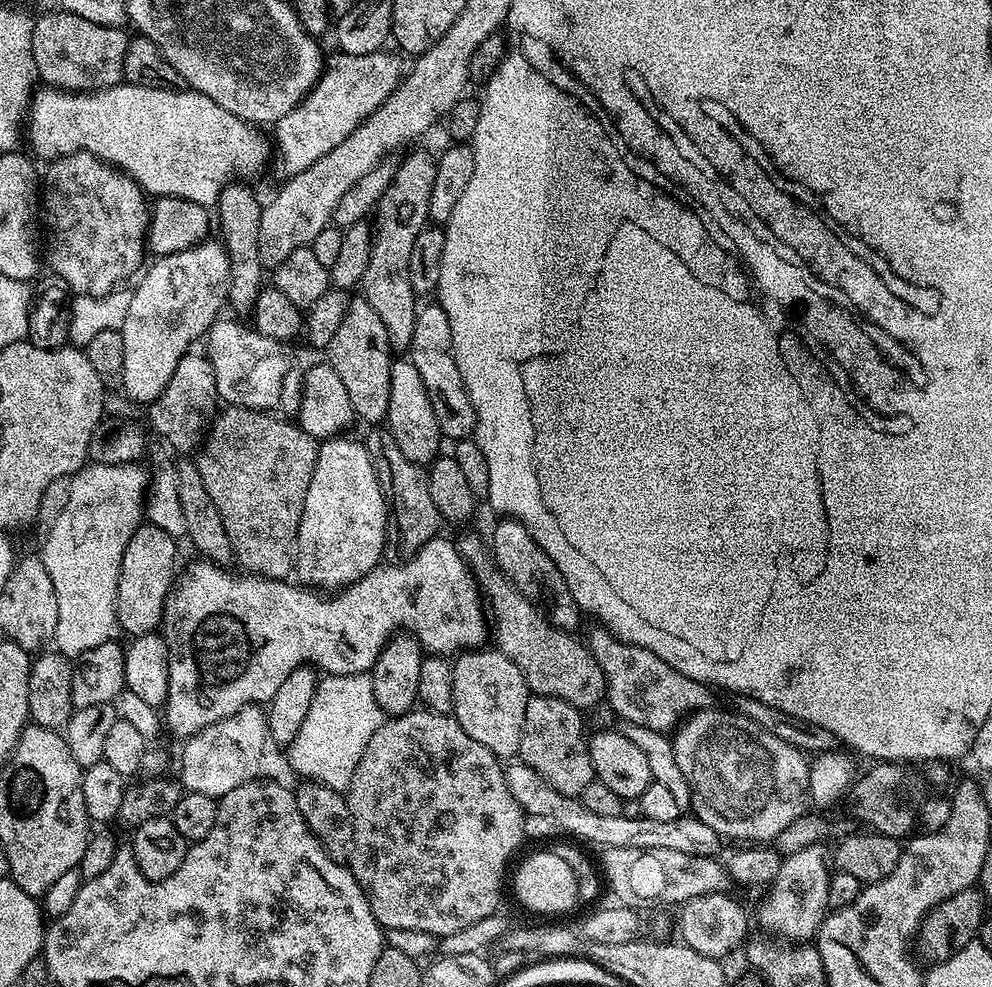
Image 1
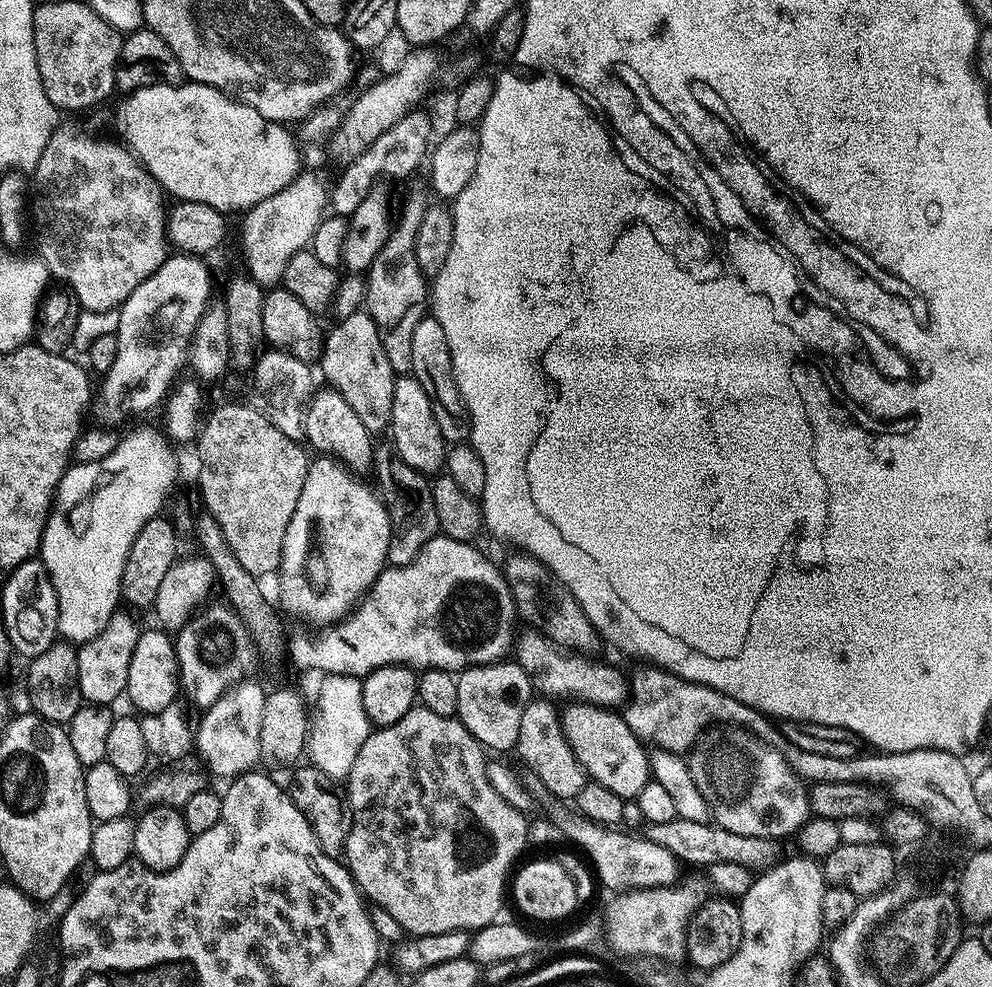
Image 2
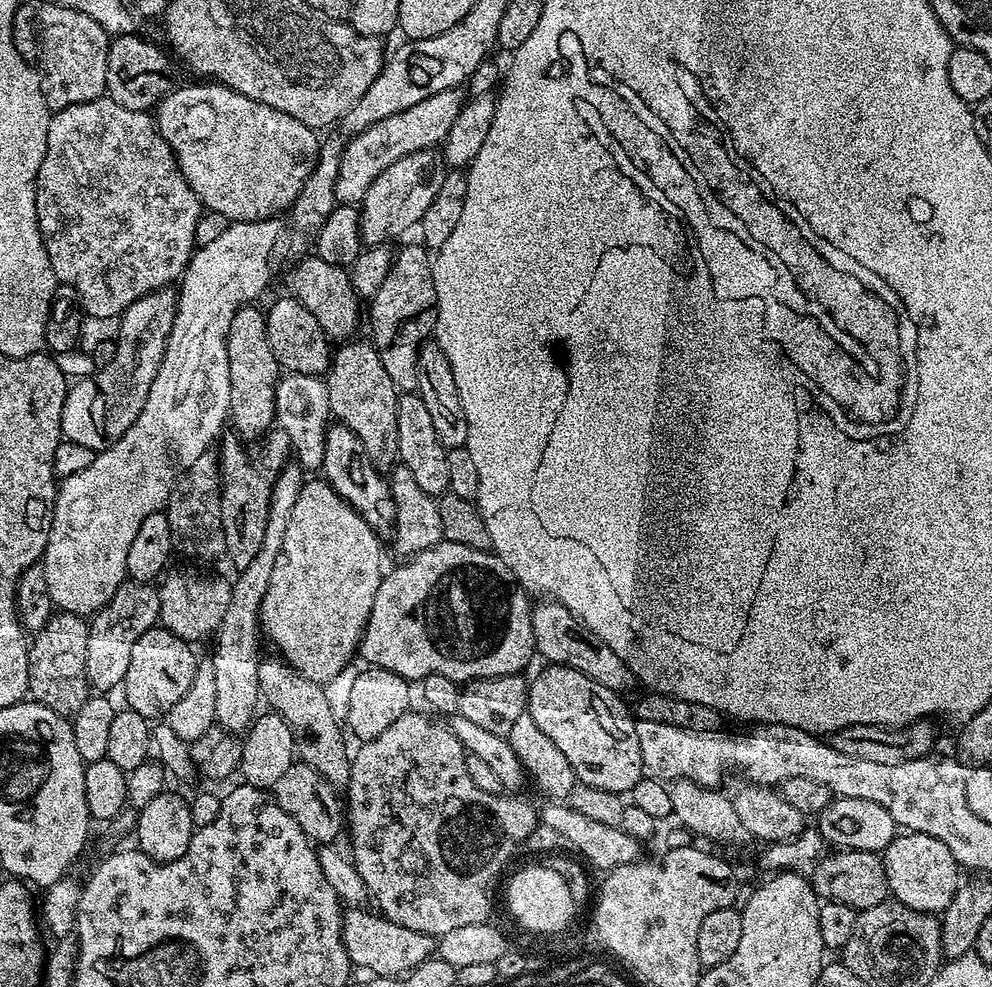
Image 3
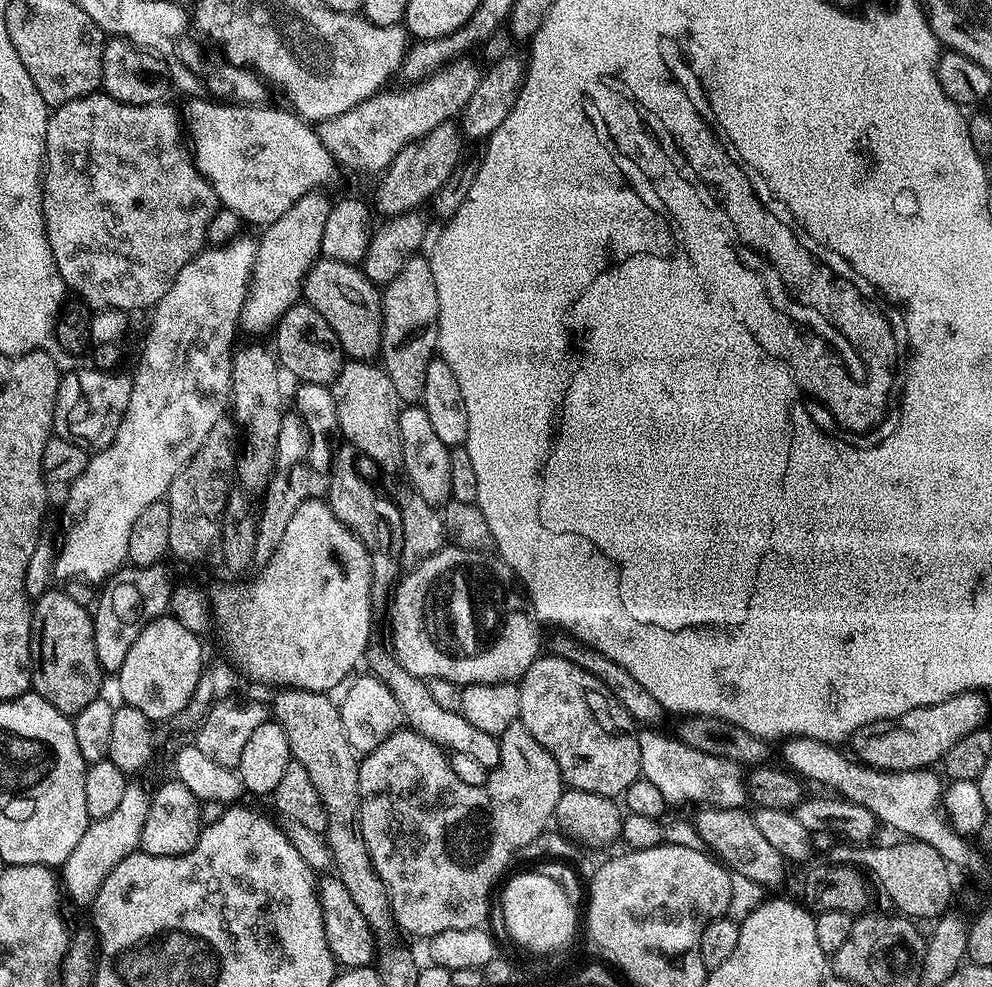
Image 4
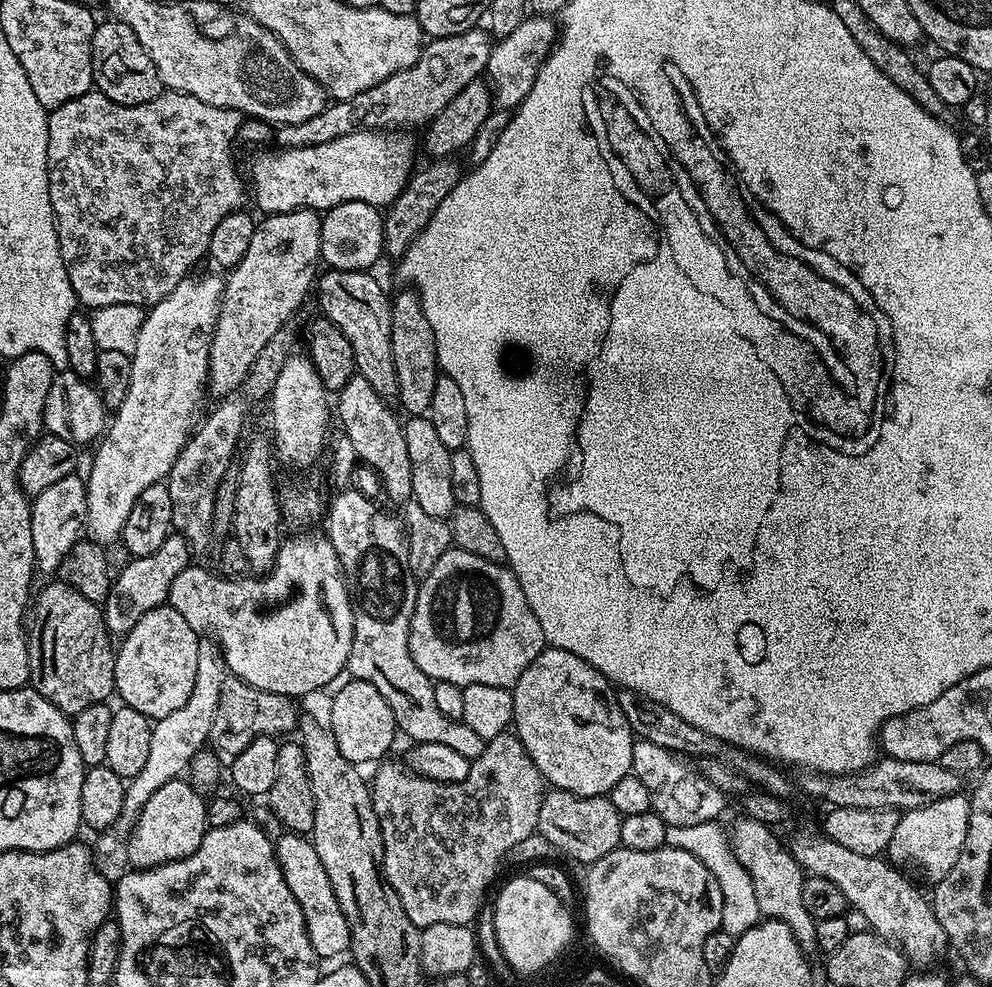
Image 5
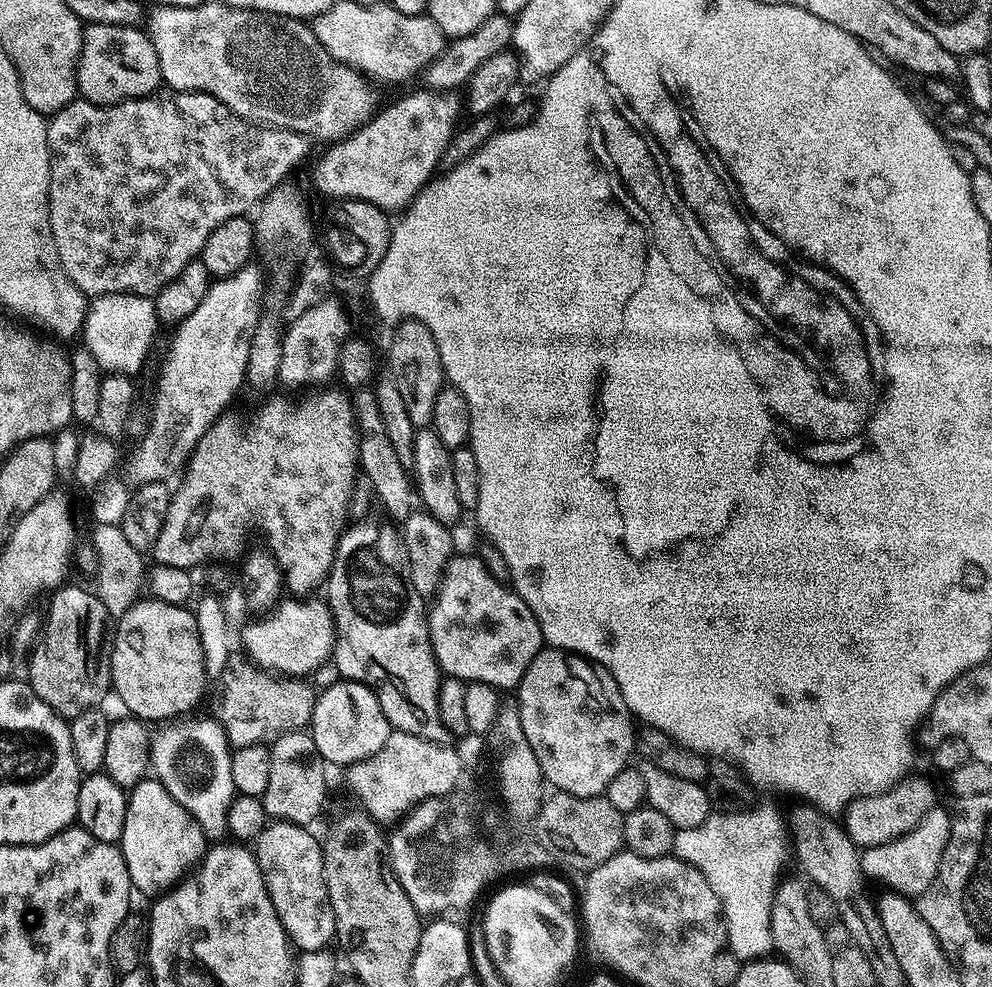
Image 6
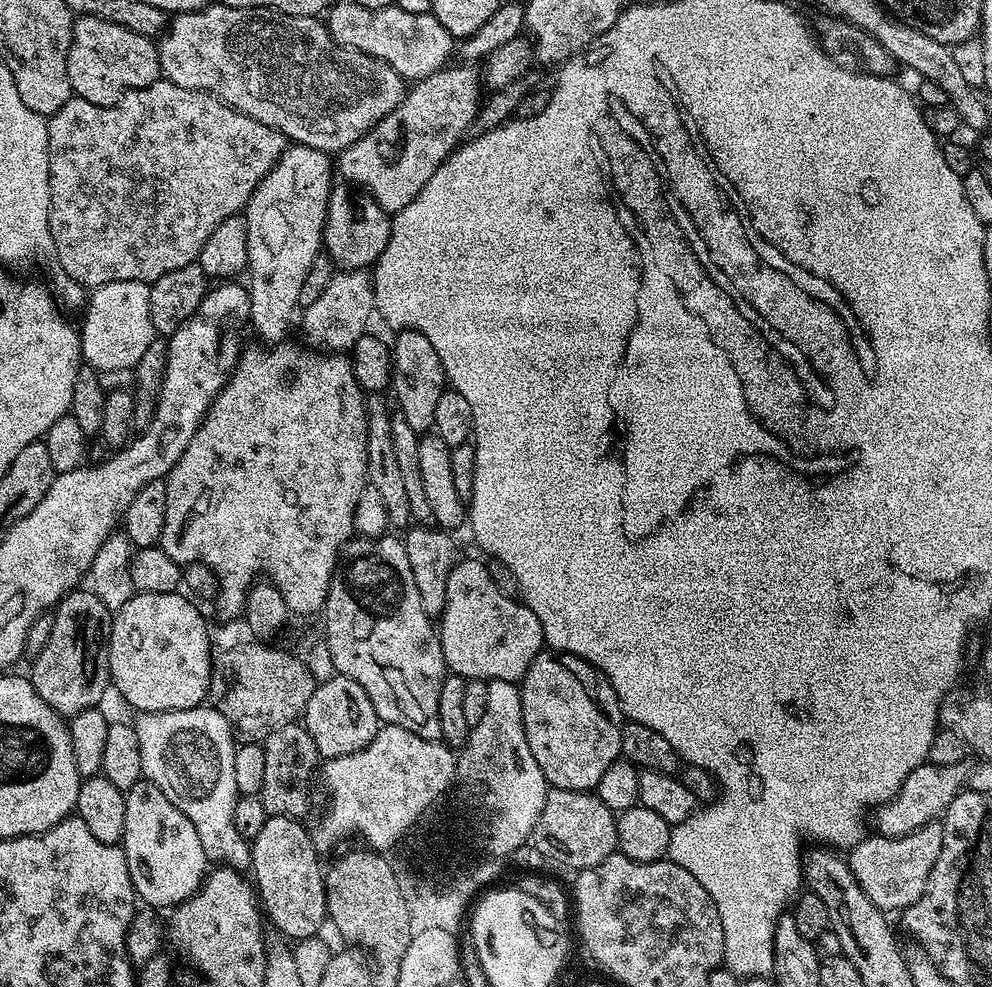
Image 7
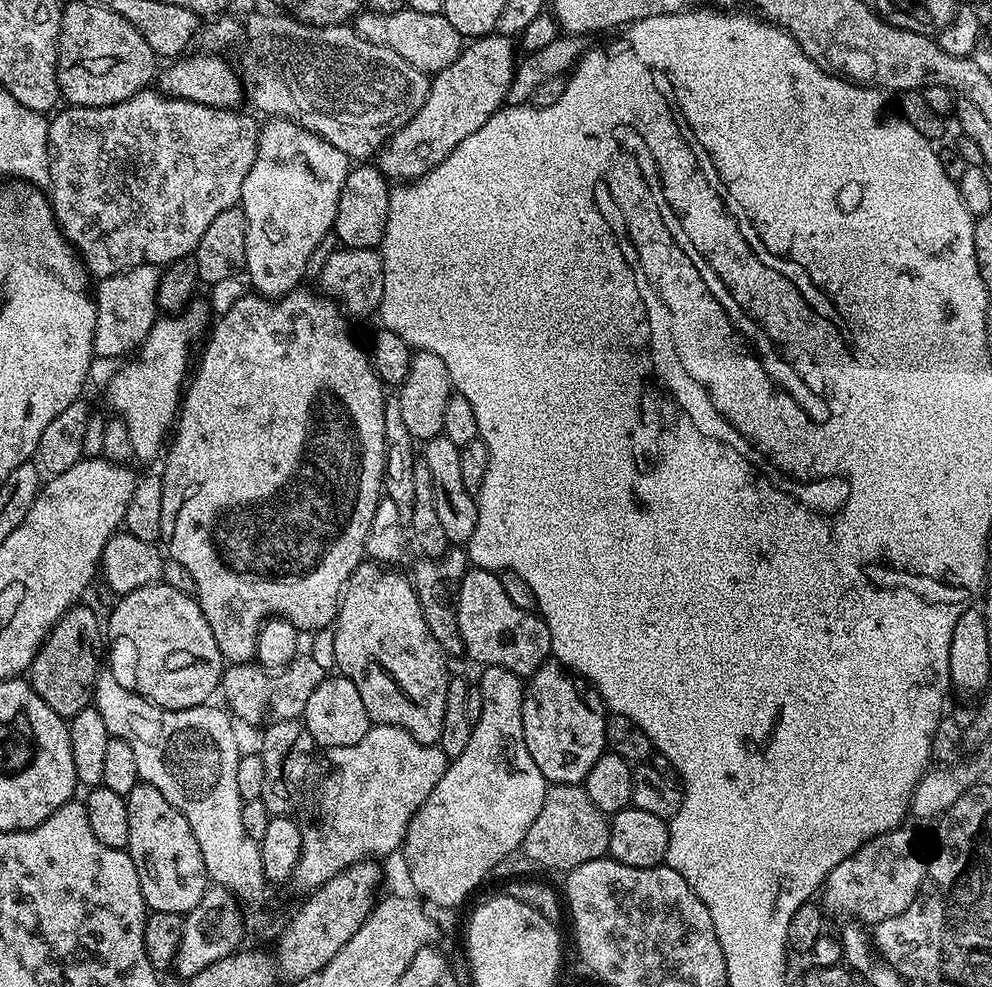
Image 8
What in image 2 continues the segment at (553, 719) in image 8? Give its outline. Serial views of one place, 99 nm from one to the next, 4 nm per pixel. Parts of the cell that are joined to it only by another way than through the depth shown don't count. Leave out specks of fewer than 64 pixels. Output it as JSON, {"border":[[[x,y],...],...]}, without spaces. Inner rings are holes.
{"border":[[[572,702],[568,705],[568,709],[563,709],[560,727],[585,773],[595,783],[606,786],[606,790],[614,790],[614,794],[623,800],[635,800],[642,786],[646,786],[650,779],[650,756],[645,745],[641,744],[630,726],[626,726],[619,711],[585,702]]]}

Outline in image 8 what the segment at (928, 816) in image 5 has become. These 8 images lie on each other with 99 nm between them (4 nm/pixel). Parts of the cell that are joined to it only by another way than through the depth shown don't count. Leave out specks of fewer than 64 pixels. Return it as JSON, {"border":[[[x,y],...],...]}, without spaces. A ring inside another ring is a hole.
{"border":[[[901,826],[892,832],[878,834],[878,838],[866,842],[858,851],[850,854],[850,858],[846,858],[846,862],[842,862],[838,866],[834,866],[834,870],[830,870],[830,874],[822,885],[822,897],[824,896],[822,908],[825,913],[833,912],[836,916],[848,916],[844,918],[855,918],[865,925],[875,926],[886,918],[894,918],[894,914],[902,914],[902,910],[906,910],[906,906],[910,906],[910,902],[914,902],[924,881],[928,860],[926,852],[924,856],[923,850],[920,849],[919,838],[914,833],[907,832],[906,829],[907,827]]]}

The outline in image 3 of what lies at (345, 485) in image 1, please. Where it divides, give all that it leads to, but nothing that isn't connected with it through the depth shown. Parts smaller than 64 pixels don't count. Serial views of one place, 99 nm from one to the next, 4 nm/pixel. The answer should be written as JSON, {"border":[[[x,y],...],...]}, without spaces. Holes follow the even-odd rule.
{"border":[[[323,478],[309,479],[304,483],[298,494],[298,502],[294,502],[294,511],[290,514],[290,526],[286,526],[286,538],[282,538],[282,550],[274,562],[274,574],[270,574],[270,584],[266,590],[266,596],[262,598],[260,603],[259,627],[262,629],[267,643],[269,640],[270,643],[276,644],[275,651],[287,660],[288,665],[294,670],[298,670],[306,678],[313,680],[315,684],[329,684],[343,668],[349,667],[353,663],[352,655],[354,657],[357,655],[360,638],[364,634],[364,627],[368,625],[370,610],[374,606],[374,594],[378,590],[382,579],[382,571],[380,572],[380,540],[381,537],[377,532],[328,485],[327,480]]]}

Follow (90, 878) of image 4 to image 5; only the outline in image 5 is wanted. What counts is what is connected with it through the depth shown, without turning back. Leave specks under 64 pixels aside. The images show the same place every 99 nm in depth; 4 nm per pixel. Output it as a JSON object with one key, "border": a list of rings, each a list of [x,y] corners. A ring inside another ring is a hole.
{"border":[[[211,638],[201,639],[198,646],[198,670],[194,674],[194,690],[190,690],[190,698],[178,709],[166,714],[166,718],[155,721],[150,734],[150,751],[142,770],[134,774],[124,785],[122,798],[122,814],[118,814],[118,822],[114,822],[99,833],[94,843],[94,859],[96,869],[115,882],[129,871],[128,839],[132,837],[132,828],[138,822],[138,814],[142,814],[142,806],[150,802],[161,786],[166,782],[179,780],[189,771],[193,758],[205,751],[209,743],[214,714],[217,713],[218,698],[221,697],[222,684],[230,675],[224,653]]]}

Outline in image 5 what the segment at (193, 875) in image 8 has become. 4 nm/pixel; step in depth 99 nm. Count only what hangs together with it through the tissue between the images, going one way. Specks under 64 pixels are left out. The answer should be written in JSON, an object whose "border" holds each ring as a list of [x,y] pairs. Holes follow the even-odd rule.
{"border":[[[187,779],[171,780],[161,786],[156,793],[142,806],[142,814],[138,814],[138,822],[132,828],[132,837],[128,839],[128,862],[133,869],[157,868],[175,860],[186,858],[198,850],[205,832],[208,831],[208,806],[205,797]]]}

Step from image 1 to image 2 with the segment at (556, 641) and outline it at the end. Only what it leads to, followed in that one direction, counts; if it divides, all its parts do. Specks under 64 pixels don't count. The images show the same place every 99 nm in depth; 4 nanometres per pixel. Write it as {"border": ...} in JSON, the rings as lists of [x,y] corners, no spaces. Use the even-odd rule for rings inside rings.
{"border":[[[524,630],[519,633],[518,639],[514,644],[514,660],[515,663],[522,666],[522,670],[526,670],[533,689],[545,697],[570,696],[568,697],[569,699],[578,702],[596,704],[599,708],[610,708],[613,710],[623,709],[630,699],[629,677],[627,675],[623,676],[614,665],[599,664],[599,659],[569,654],[557,648],[556,645],[551,644],[539,630]]]}

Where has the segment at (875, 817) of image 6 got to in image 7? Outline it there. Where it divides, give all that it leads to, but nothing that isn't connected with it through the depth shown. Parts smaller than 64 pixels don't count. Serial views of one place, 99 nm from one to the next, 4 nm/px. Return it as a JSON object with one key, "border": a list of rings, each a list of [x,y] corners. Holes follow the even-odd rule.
{"border":[[[925,762],[910,770],[910,774],[906,774],[902,782],[902,790],[898,790],[896,797],[875,809],[875,831],[881,836],[905,836],[943,817],[950,802],[954,802],[959,792],[965,791],[969,783],[969,773],[970,768],[967,763],[938,766]]]}

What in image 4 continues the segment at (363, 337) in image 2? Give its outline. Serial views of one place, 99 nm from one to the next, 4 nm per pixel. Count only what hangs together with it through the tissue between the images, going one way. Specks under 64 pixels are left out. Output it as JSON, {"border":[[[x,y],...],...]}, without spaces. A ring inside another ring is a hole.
{"border":[[[348,360],[330,389],[337,410],[339,435],[344,435],[359,455],[361,452],[366,459],[373,460],[382,471],[399,473],[404,466],[402,438],[398,434],[402,401],[383,367],[376,362]]]}

